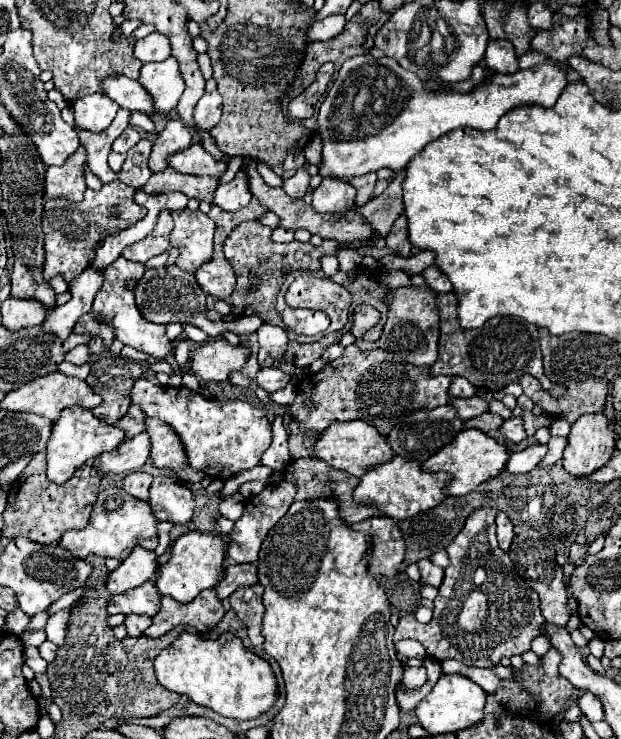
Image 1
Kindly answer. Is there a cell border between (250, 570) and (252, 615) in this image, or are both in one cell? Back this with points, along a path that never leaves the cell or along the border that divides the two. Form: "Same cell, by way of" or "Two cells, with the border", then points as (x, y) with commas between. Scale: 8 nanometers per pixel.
Two cells, with the border (229, 599), (230, 595), (232, 595), (232, 593), (235, 593), (238, 589), (244, 587), (251, 587), (252, 585), (259, 584)

